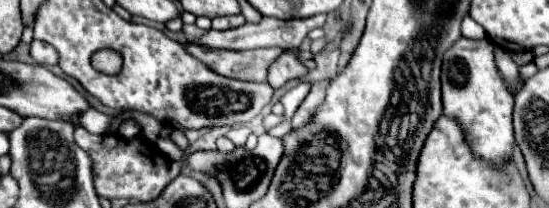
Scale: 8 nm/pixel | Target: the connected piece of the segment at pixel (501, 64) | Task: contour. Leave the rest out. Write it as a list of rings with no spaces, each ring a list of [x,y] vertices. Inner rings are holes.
[[[495,47],[495,63],[499,67],[499,71],[503,73],[503,79],[507,81],[507,85],[511,87],[511,91],[515,93],[519,89],[519,79],[517,79],[517,65],[513,63],[511,55],[499,47]]]

